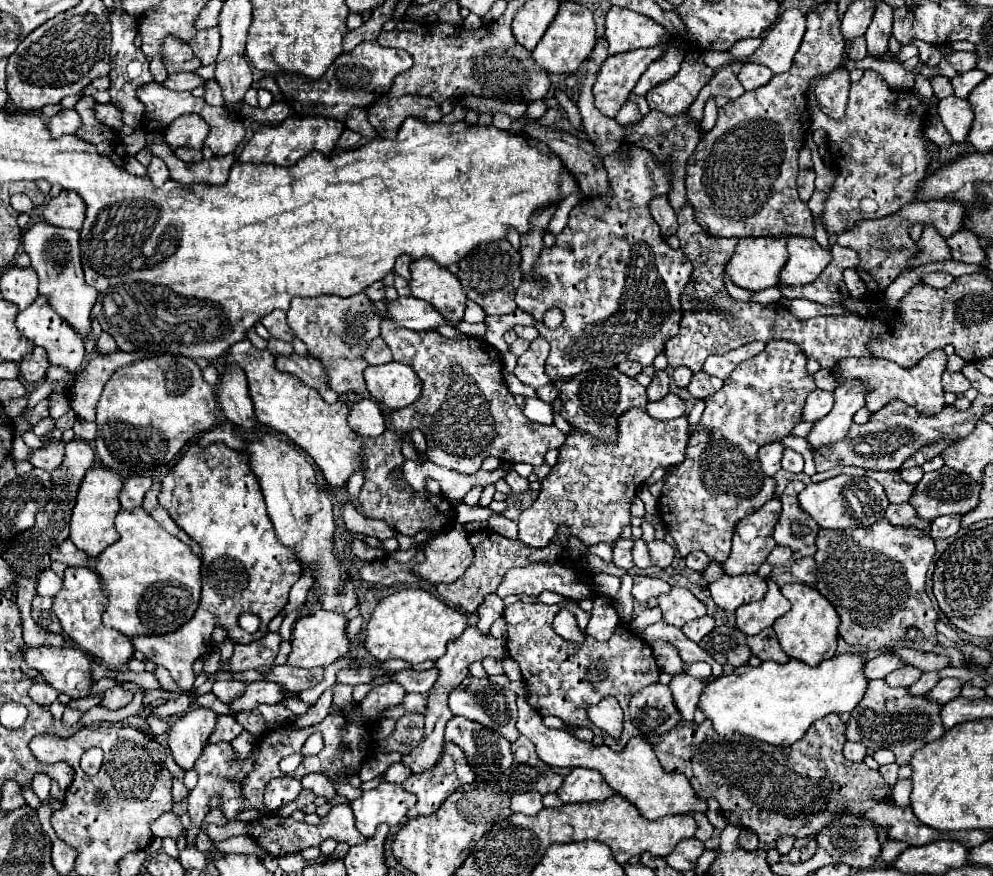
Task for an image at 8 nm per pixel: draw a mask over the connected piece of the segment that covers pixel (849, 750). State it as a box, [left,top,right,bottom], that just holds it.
[844,742,866,762]

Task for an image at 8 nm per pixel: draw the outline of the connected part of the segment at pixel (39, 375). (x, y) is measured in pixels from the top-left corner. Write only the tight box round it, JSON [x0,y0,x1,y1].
[20,346,50,382]

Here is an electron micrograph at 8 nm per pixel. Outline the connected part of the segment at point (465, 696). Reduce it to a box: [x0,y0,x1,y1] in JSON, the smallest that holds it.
[448,676,520,742]

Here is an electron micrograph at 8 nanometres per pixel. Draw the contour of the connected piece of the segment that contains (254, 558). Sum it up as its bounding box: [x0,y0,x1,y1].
[132,442,302,692]

